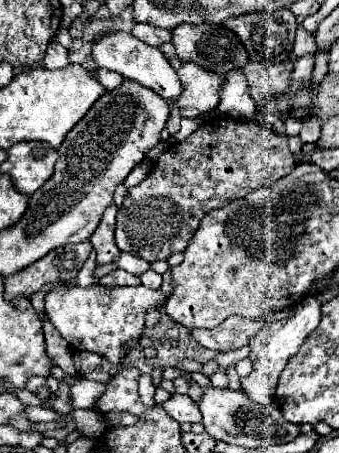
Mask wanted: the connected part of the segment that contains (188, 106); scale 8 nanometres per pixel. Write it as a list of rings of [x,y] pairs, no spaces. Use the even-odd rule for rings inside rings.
[[[185,62],[179,70],[181,80],[181,94],[175,100],[175,106],[179,108],[183,118],[197,118],[219,104],[219,86],[223,78],[215,72],[203,70],[193,62]]]

